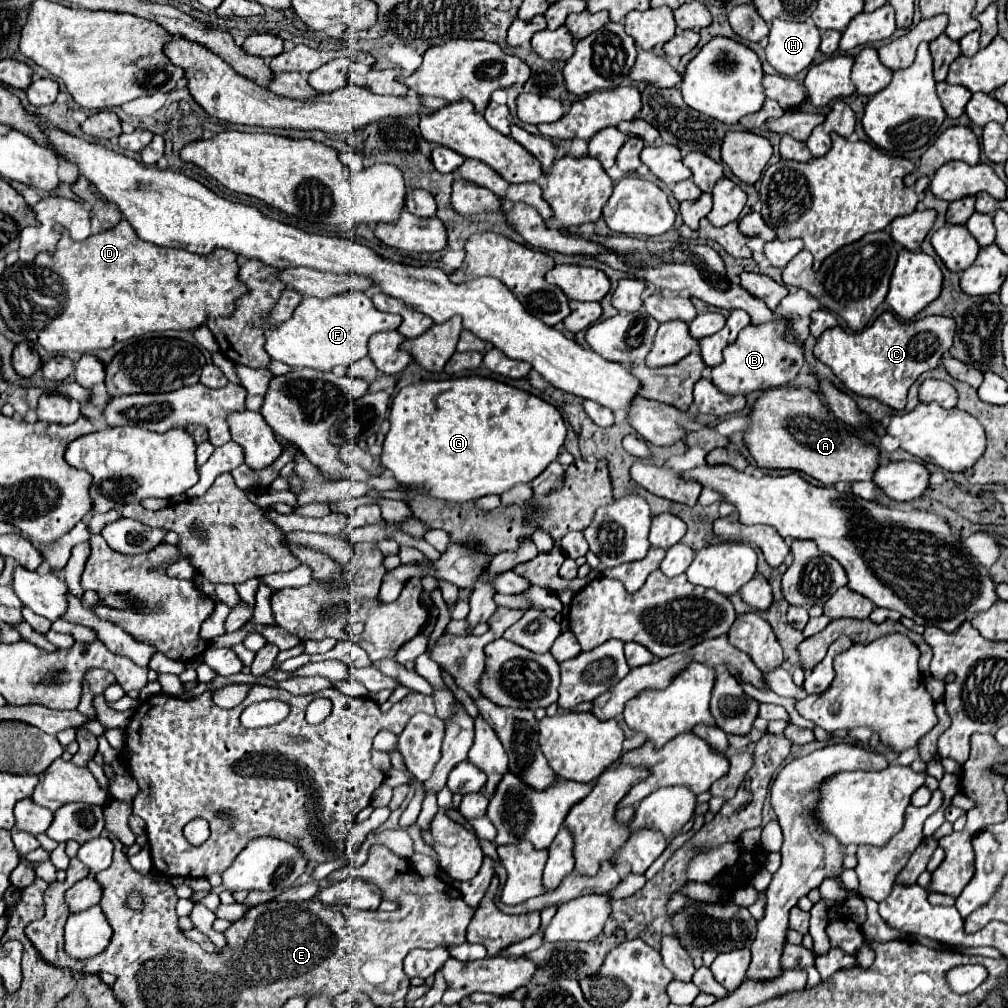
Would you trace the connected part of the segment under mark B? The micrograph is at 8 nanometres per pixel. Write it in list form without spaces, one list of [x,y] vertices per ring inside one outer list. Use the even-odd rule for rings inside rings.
[[[781,317],[763,325],[747,325],[735,343],[725,347],[725,361],[711,371],[713,385],[727,395],[747,395],[789,385],[803,367],[803,343],[809,337],[809,317]],[[787,331],[793,339],[787,339]]]

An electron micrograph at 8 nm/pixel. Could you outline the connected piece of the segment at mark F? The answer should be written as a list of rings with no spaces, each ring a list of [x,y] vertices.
[[[361,291],[333,295],[329,299],[303,297],[295,315],[273,331],[265,331],[265,351],[271,359],[291,367],[331,371],[335,365],[351,367],[367,355],[367,341],[377,331],[393,331],[401,325],[401,315],[379,311]]]

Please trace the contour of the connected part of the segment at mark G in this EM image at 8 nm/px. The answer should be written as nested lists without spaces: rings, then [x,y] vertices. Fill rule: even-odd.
[[[479,375],[419,381],[403,387],[393,399],[389,423],[381,465],[389,469],[399,483],[407,487],[425,487],[433,497],[451,503],[467,503],[493,493],[501,495],[517,483],[533,481],[557,459],[565,441],[565,423],[553,405],[527,391]]]

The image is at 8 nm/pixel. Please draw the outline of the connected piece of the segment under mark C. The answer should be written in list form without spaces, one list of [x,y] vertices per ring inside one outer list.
[[[881,313],[871,327],[859,333],[845,333],[841,327],[825,331],[813,349],[815,359],[829,365],[837,379],[855,395],[875,397],[891,409],[905,409],[907,391],[921,373],[939,365],[943,353],[953,345],[955,321],[931,315],[915,323],[903,323],[893,313]]]

